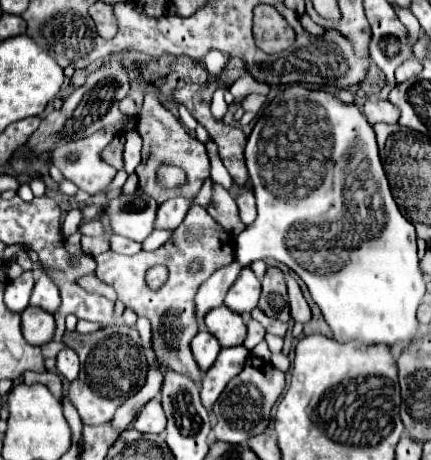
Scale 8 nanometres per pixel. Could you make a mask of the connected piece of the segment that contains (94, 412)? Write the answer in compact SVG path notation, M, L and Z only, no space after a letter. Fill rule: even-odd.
M104 327L90 335L68 333L64 335L64 343L72 347L80 357L80 375L70 383L68 397L78 409L82 423L86 425L102 425L108 423L116 409L132 397L146 381L148 361L144 355L144 347L140 343L138 331L134 327Z

